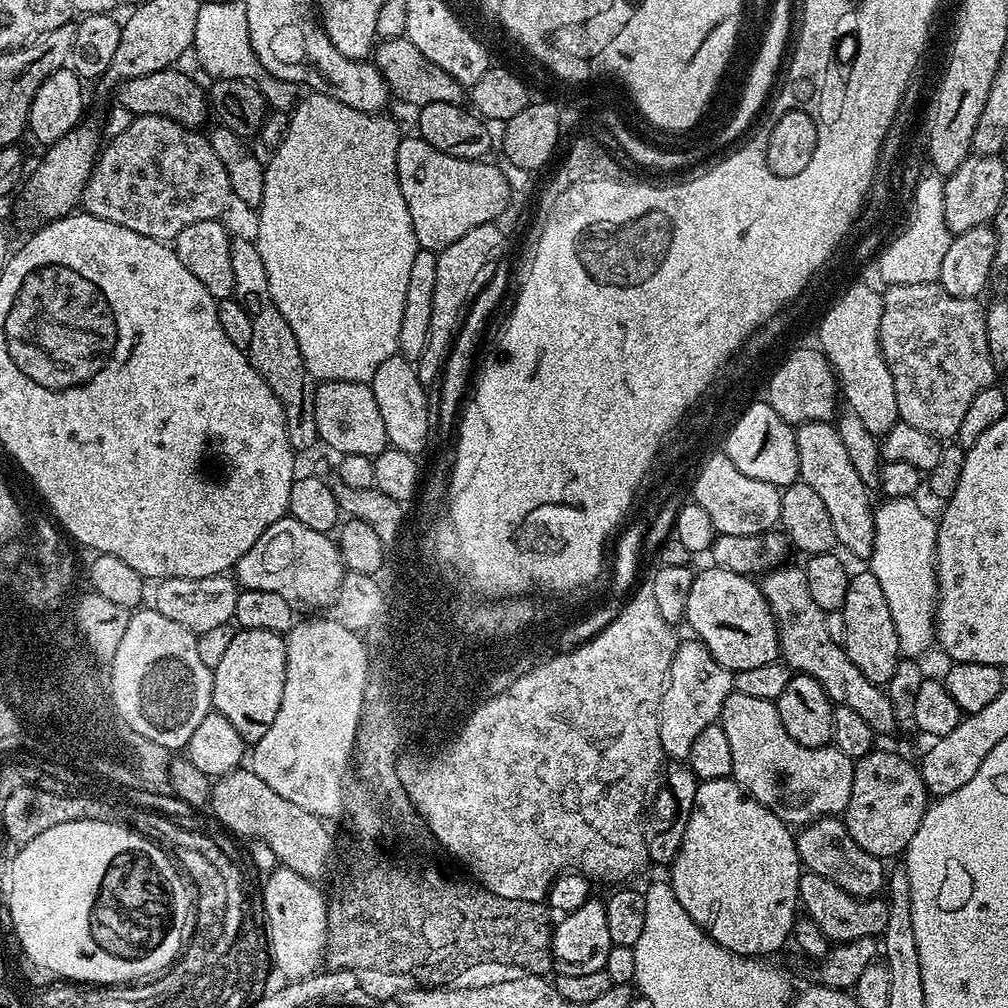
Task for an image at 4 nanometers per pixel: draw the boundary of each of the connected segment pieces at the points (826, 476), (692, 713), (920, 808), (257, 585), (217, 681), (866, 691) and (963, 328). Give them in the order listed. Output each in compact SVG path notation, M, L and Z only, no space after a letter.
M824 420L799 425L796 428L796 445L800 480L812 487L826 505L837 545L841 549L844 547L852 556L871 557L876 521L874 503L868 497L871 496L870 489L862 482L858 470L854 470L854 462L850 462L850 454L846 454L846 446L842 446L842 438L838 438L835 423Z
M695 638L681 639L668 671L668 682L662 694L658 710L658 734L662 738L665 757L676 762L687 761L694 738L706 730L706 726L717 723L726 698L734 691L733 673L723 668L703 642Z
M874 750L855 761L852 773L854 786L850 786L850 802L842 813L850 838L866 850L881 858L899 857L914 838L918 826L922 826L924 813L930 807L930 793L920 776L919 767L911 764L896 752Z
M291 516L268 526L254 546L239 559L234 578L241 589L265 590L282 594L292 610L306 614L333 605L346 569L339 545L327 533L311 530Z
M240 630L218 666L212 669L212 706L230 721L245 742L255 742L270 730L270 722L278 715L282 686L286 686L284 636L270 630Z
M803 567L773 568L763 577L764 597L770 610L776 616L776 629L780 643L779 659L801 676L814 678L826 690L829 700L836 706L850 706L878 734L897 731L891 698L881 685L870 682L854 662L844 652L841 645L830 638L826 631L826 614L814 602L810 594L810 586L806 586L806 574Z
M939 283L893 284L885 287L882 295L884 309L880 319L880 345L886 366L890 366L890 374L894 374L894 394L898 394L900 420L939 438L955 437L970 402L974 402L974 394L993 387L998 376L990 350L986 347L985 305L979 304L981 301L976 298L954 298L954 294L946 294Z

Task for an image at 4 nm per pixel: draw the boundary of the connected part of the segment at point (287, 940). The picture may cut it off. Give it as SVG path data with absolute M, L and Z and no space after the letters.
M281 865L265 877L261 887L265 933L273 967L290 982L313 976L326 958L328 943L328 900L317 883Z

